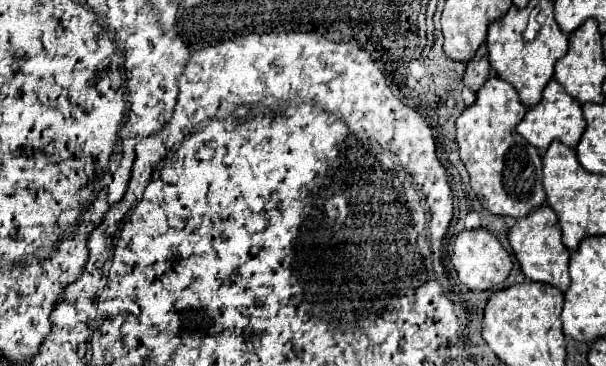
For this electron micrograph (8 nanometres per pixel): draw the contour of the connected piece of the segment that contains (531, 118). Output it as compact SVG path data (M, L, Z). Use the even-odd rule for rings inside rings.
M550 80L548 86L544 88L544 96L542 96L540 104L528 108L526 116L522 118L522 122L516 130L518 130L518 134L522 134L526 138L528 144L532 144L540 150L548 150L548 146L554 140L558 140L570 148L576 148L580 142L580 136L584 132L584 126L586 126L586 120L582 114L582 104L576 98L572 98L556 80Z

